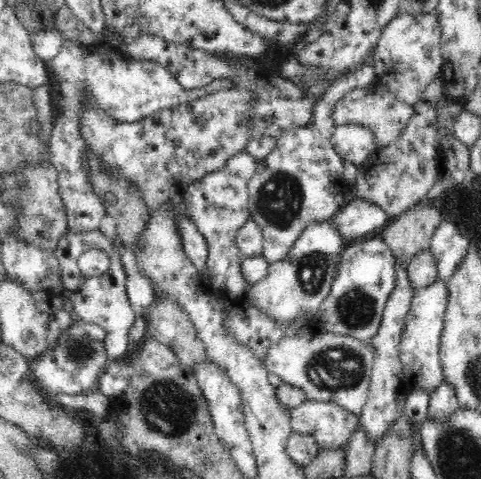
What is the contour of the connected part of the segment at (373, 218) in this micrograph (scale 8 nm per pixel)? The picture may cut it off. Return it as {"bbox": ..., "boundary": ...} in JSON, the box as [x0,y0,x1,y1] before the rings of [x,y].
{"bbox":[332,198,390,244],"boundary":[[[355,198],[335,214],[332,223],[340,231],[342,240],[351,244],[370,232],[384,229],[390,219],[378,205]]]}

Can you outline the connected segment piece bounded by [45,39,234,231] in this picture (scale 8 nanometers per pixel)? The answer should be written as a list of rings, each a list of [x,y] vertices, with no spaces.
[[[66,39],[59,48],[58,56],[45,59],[48,71],[48,86],[52,93],[54,128],[49,140],[51,163],[56,167],[58,195],[66,207],[68,231],[91,231],[99,228],[105,217],[106,207],[102,198],[94,191],[88,179],[86,154],[89,146],[81,134],[81,115],[88,99],[104,114],[121,126],[132,125],[154,112],[180,106],[184,103],[228,91],[233,87],[230,79],[219,79],[207,86],[185,90],[176,76],[154,61],[135,60],[126,57],[117,48],[105,41],[93,45]]]

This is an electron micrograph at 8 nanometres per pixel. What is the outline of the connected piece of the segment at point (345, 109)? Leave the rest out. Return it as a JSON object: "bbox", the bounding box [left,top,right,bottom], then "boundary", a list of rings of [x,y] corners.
{"bbox":[333,82,414,147],"boundary":[[[380,82],[373,83],[367,88],[358,88],[348,92],[336,106],[334,106],[333,120],[337,126],[358,125],[366,127],[374,133],[377,146],[385,147],[391,140],[401,136],[414,116],[413,105],[406,104],[389,92]]]}

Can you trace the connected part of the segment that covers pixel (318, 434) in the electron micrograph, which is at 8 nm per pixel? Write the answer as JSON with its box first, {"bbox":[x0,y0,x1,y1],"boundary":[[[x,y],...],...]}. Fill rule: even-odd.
{"bbox":[290,399,360,448],"boundary":[[[306,399],[290,410],[292,431],[314,436],[318,448],[345,448],[347,440],[360,426],[359,416],[340,405]]]}

